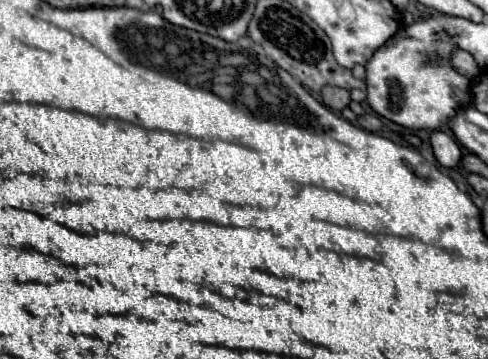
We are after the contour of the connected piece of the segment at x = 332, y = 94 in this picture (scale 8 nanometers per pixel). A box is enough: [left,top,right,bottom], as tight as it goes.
[322,86,350,112]

